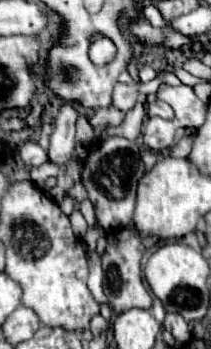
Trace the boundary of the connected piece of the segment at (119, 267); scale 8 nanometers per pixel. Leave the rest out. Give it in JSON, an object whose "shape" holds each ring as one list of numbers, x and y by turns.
{"shape":[[121,228,117,232,107,234,107,248,103,254,103,288,109,298,109,304,115,314,127,312,131,308,151,308,151,294,147,292,143,280,141,280,141,258,143,258,145,246,139,238,137,230]]}

